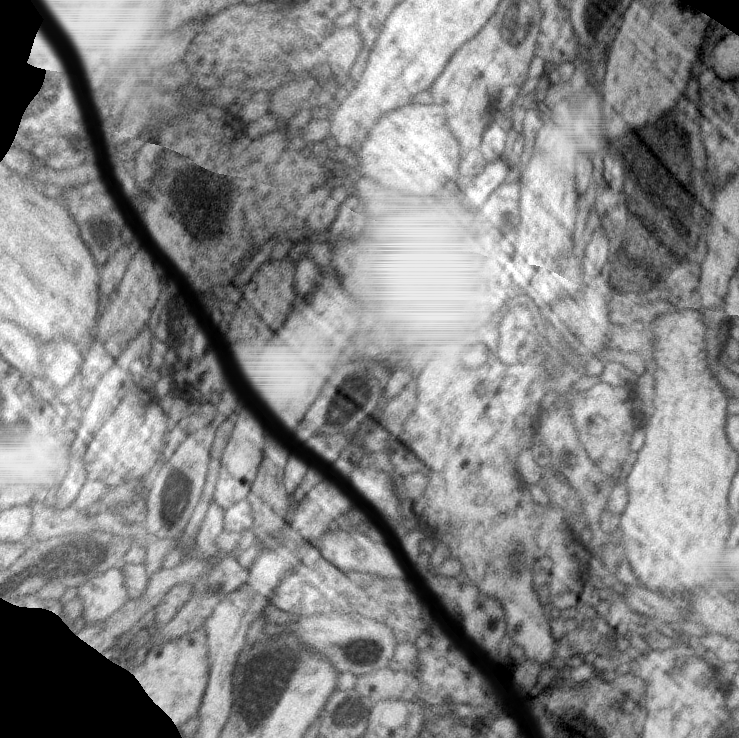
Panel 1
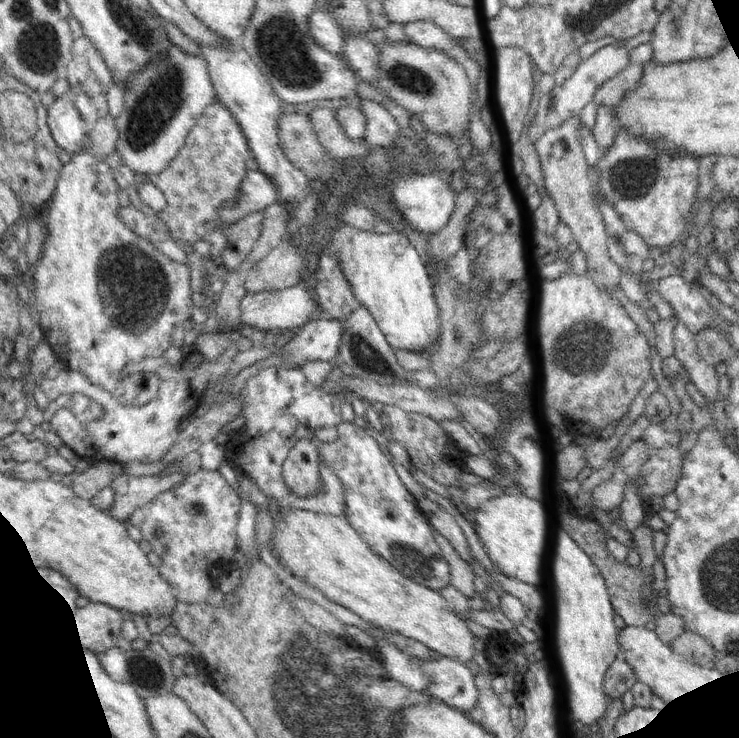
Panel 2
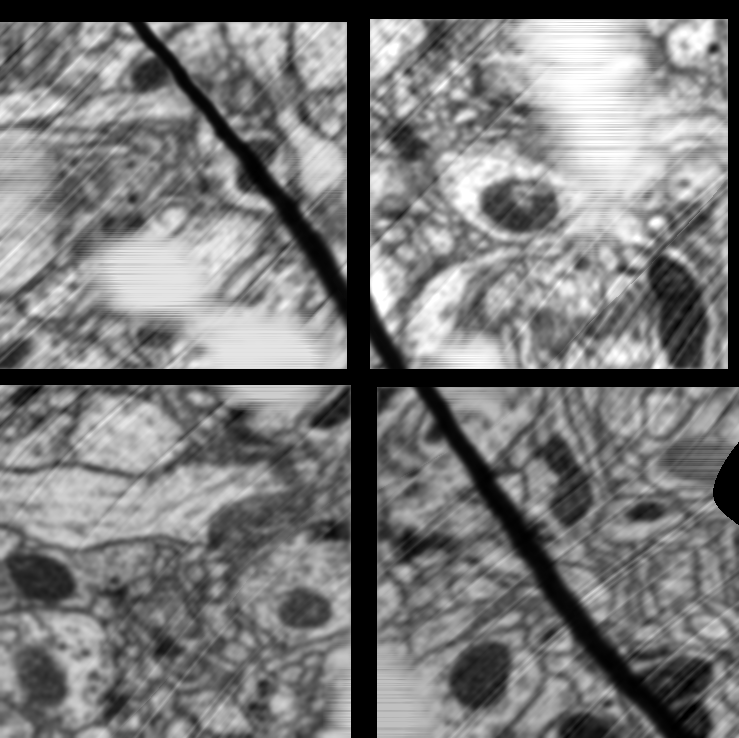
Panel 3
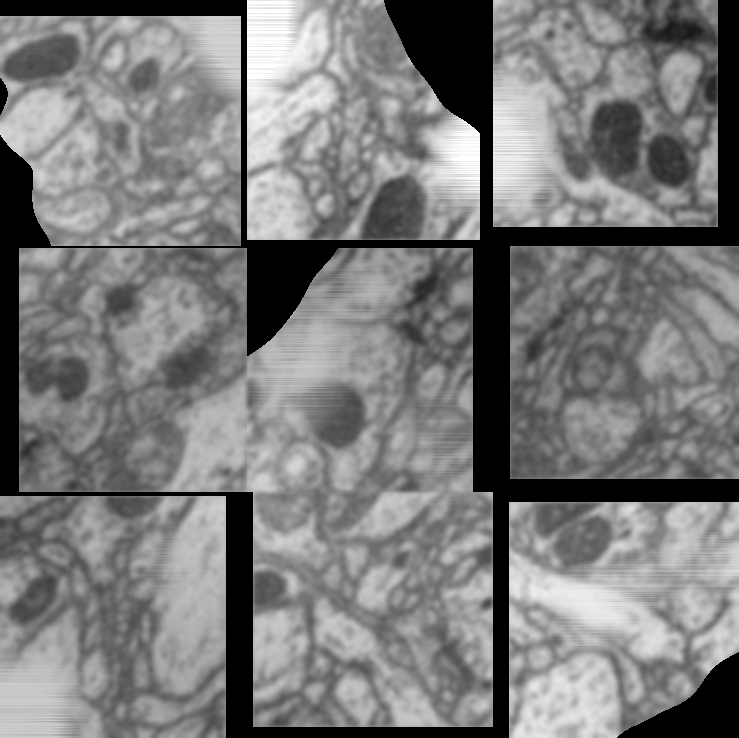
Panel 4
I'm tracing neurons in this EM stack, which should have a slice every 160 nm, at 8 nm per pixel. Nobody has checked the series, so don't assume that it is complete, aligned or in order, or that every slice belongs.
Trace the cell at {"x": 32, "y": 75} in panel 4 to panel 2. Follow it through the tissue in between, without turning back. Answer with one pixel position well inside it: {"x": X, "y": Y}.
{"x": 307, "y": 74}

